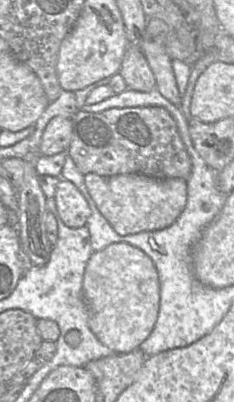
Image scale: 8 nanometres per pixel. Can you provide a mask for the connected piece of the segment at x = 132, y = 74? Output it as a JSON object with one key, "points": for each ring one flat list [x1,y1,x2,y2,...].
{"points":[[137,43,127,46,119,73,128,89,149,92,156,88,155,76]]}

